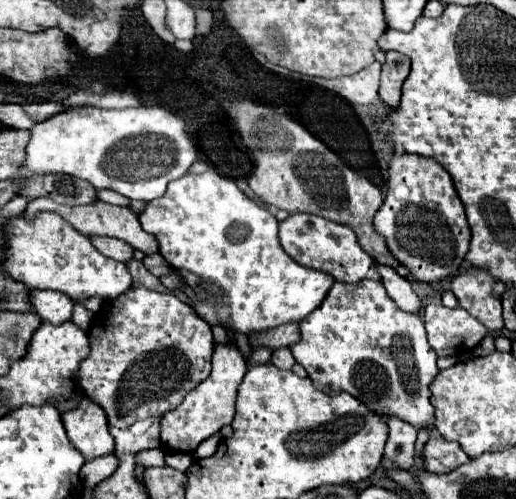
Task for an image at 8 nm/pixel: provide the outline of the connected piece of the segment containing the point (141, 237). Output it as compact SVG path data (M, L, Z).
M34 199L28 203L24 215L28 219L34 219L40 211L54 211L58 215L62 215L62 219L66 219L74 229L78 229L82 235L86 237L94 237L94 235L102 235L102 237L116 237L116 239L122 239L126 243L130 243L134 249L140 249L144 255L152 255L152 253L158 253L158 241L146 233L142 227L140 227L140 221L138 221L138 215L132 213L130 207L120 207L120 205L110 205L110 203L104 203L104 201L94 201L94 203L88 203L88 205L78 205L78 207L68 207L68 205L60 205L56 201L50 201L50 199Z

